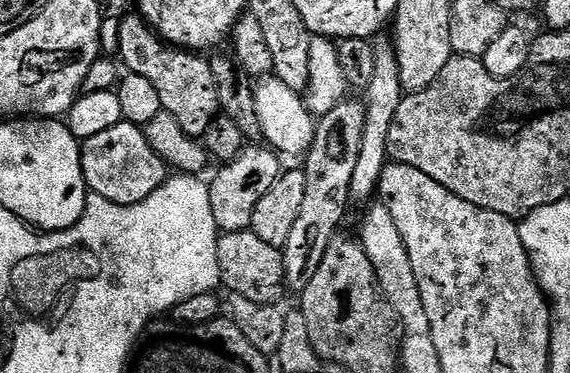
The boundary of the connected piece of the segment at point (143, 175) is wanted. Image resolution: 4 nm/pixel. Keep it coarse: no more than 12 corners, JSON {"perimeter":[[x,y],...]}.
{"perimeter":[[124,121],[81,143],[92,194],[124,207],[171,175]]}

